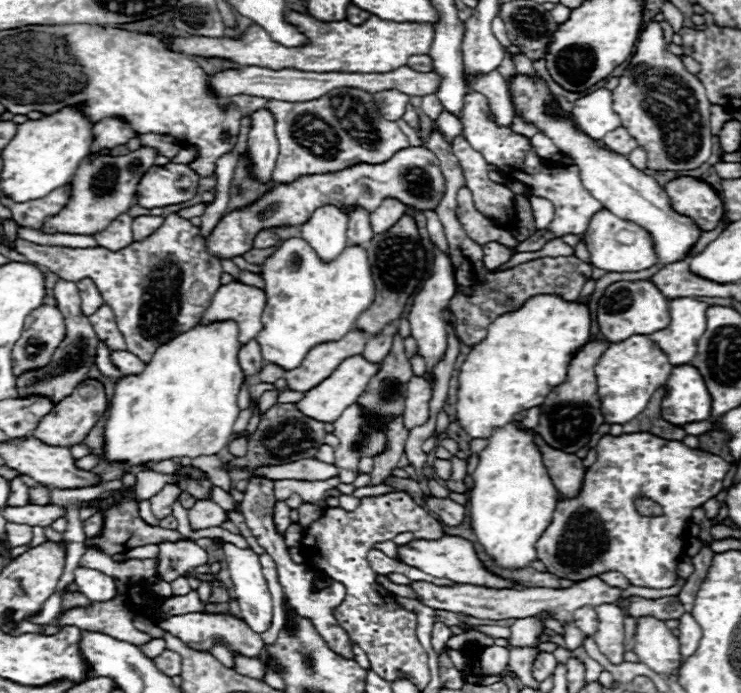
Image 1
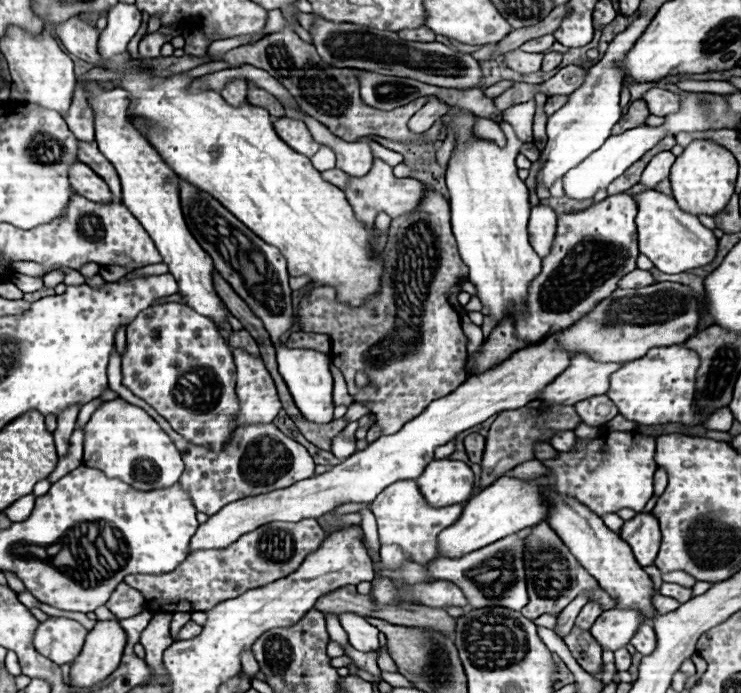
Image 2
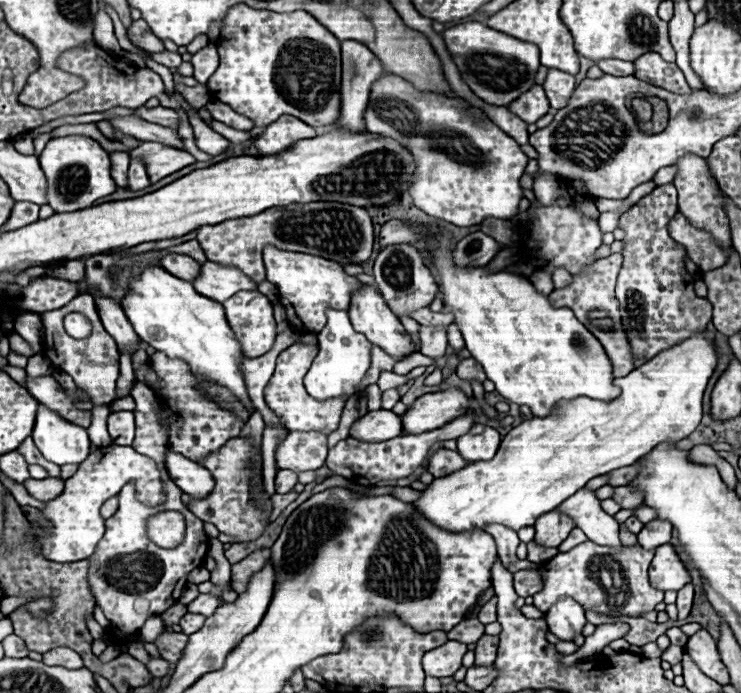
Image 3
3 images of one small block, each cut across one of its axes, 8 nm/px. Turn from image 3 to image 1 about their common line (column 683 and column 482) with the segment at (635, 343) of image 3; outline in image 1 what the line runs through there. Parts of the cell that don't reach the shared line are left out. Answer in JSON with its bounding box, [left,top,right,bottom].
[424,132,592,346]

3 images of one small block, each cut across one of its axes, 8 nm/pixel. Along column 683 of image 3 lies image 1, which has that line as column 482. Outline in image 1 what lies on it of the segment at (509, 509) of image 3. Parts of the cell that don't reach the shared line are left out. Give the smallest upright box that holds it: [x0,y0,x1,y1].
[456,296,590,438]

